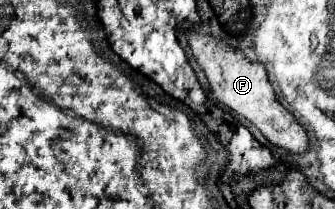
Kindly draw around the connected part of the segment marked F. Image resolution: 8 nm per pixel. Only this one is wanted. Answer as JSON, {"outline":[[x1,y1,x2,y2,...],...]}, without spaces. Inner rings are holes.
{"outline":[[189,33,189,45,193,49,193,55,197,57,199,67,205,71,209,85,211,85,211,91,213,91,213,97,217,101,221,101,231,111,235,111,241,117,245,117,247,121,251,121,271,145,281,147,281,149,291,151,291,153,297,153,297,155,301,155,309,149,309,137,307,137,305,129,275,99,273,87,271,87,261,63,247,61,239,51,225,47,219,39,213,39,209,35]]}

